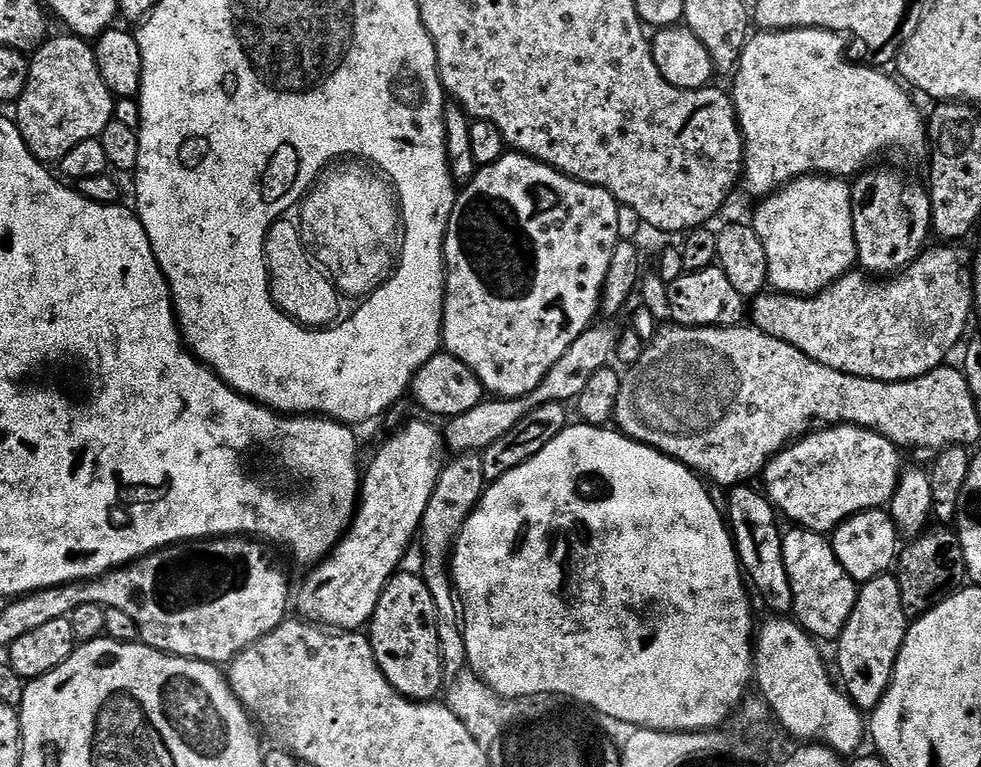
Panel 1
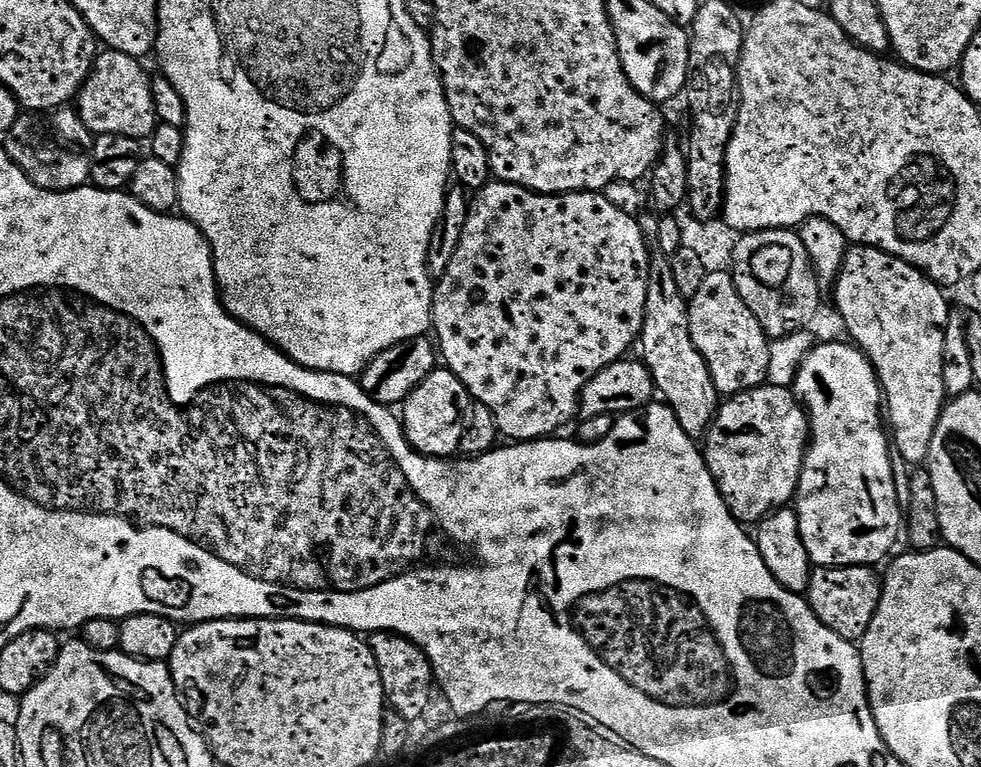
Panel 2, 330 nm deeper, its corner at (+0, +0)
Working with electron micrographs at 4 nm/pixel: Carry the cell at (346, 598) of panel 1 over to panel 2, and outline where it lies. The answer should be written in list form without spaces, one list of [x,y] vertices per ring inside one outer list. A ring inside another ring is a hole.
[[[437,366],[402,405],[402,423],[408,441],[429,458],[452,458],[460,452],[474,401],[468,387],[446,366]]]

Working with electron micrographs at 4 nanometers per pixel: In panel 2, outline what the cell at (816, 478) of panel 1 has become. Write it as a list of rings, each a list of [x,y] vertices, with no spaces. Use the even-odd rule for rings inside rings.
[[[765,382],[759,388],[727,397],[717,408],[716,418],[704,442],[704,460],[720,488],[720,497],[727,502],[733,518],[745,526],[752,526],[765,516],[793,503],[804,465],[804,453],[810,443],[810,417],[804,411],[804,405],[787,387],[779,388]]]

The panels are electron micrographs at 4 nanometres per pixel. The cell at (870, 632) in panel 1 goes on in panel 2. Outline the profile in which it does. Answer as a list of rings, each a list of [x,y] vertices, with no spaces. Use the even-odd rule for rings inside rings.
[[[868,566],[859,568],[816,568],[813,571],[806,599],[814,610],[816,617],[834,634],[844,640],[859,642],[863,640],[866,630],[870,630],[870,622],[874,622],[874,614],[880,605],[884,593],[881,577],[875,576]]]

